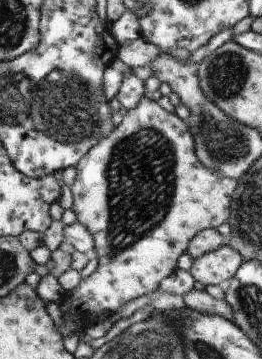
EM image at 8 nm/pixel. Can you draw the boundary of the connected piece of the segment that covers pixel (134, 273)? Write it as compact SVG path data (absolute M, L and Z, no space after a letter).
M144 97L136 109L128 110L116 129L91 149L75 169L72 210L77 221L93 233L96 249L92 256L97 258L98 266L74 289L65 291L59 309L62 315L68 313L84 326L112 319L112 315L130 301L156 291L162 281L178 269L178 259L188 252L190 241L198 233L229 221L231 201L240 185L238 179L208 169L198 159L196 137L188 123L148 97Z

